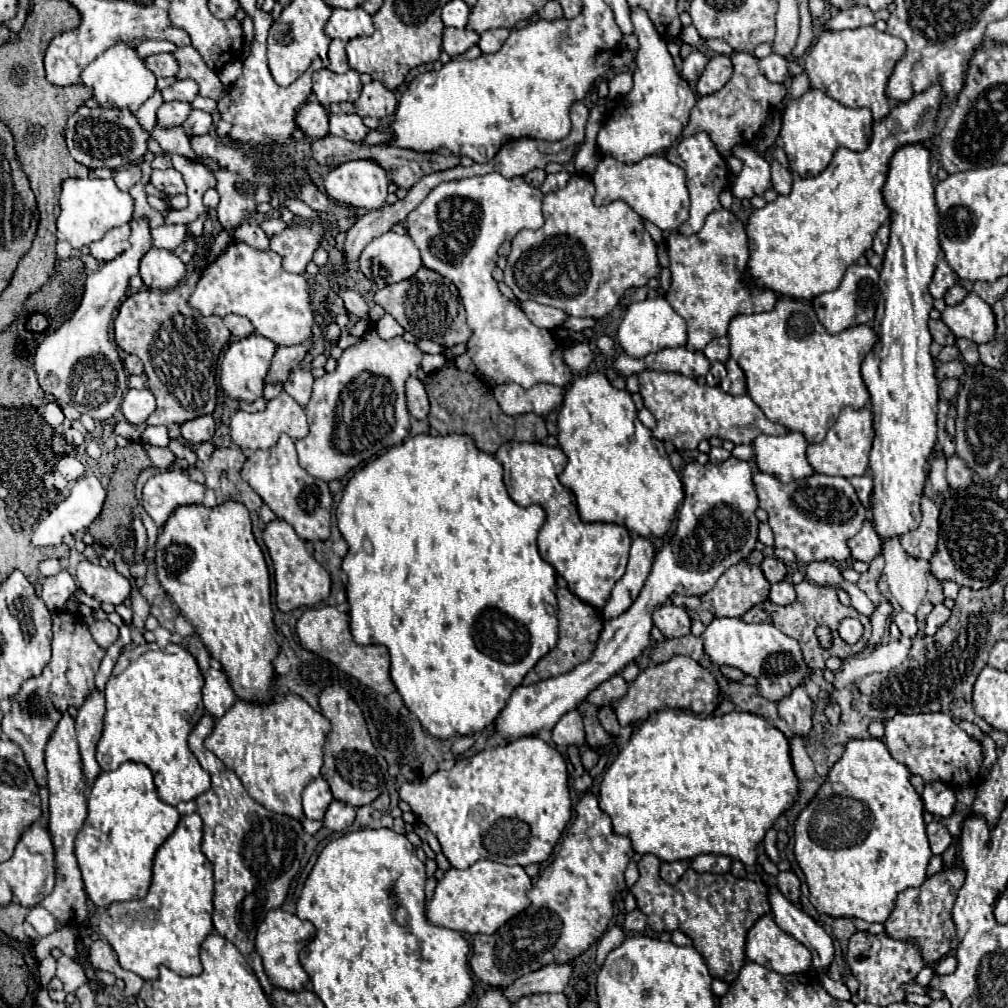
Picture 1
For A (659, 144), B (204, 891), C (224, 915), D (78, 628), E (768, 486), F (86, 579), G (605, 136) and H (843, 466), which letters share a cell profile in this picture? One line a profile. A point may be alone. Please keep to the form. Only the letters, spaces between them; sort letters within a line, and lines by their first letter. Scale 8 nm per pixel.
A G
B
C
D
E
F
H

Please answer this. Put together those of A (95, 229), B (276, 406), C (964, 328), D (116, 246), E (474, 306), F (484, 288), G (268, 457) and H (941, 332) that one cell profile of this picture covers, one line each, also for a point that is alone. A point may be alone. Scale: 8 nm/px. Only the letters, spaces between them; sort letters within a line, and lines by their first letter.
A
B
C
D
E F
G
H

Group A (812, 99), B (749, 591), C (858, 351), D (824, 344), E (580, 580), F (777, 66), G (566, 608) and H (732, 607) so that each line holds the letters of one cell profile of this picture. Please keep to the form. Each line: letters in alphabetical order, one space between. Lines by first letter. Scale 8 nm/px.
A
B H
C D
E
F
G

